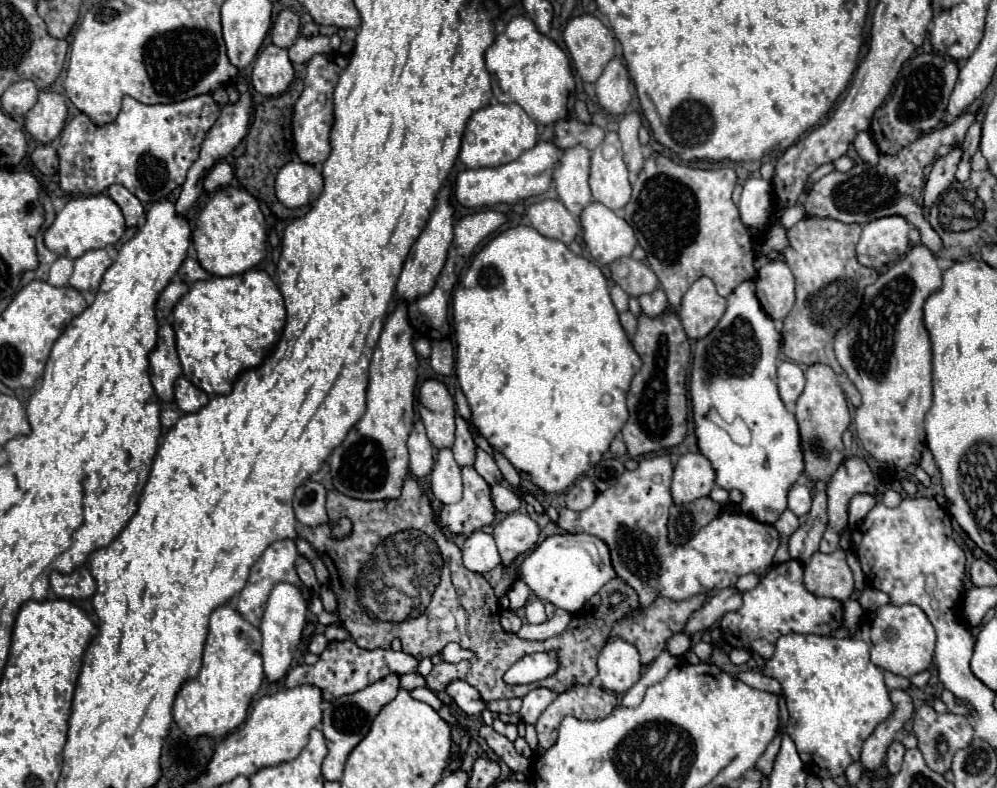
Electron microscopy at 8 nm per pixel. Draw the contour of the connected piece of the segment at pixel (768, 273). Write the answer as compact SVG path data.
M783 260L767 262L755 276L757 298L771 318L783 320L795 304L795 278Z

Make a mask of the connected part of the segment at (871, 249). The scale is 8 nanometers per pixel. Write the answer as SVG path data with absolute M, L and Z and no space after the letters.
M901 216L877 218L863 226L857 258L863 266L881 270L901 258L909 248L909 222Z

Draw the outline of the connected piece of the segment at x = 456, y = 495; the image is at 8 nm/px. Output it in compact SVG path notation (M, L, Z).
M439 450L435 468L431 472L431 490L443 504L453 504L461 500L461 468L457 466L451 450Z

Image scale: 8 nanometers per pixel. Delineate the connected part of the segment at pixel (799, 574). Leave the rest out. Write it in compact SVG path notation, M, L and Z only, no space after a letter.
M787 560L773 564L761 582L743 594L743 606L737 612L729 612L721 618L721 634L733 648L745 648L753 654L769 660L775 650L775 642L783 634L833 634L843 624L843 606L833 598L813 596L803 586L803 564Z

